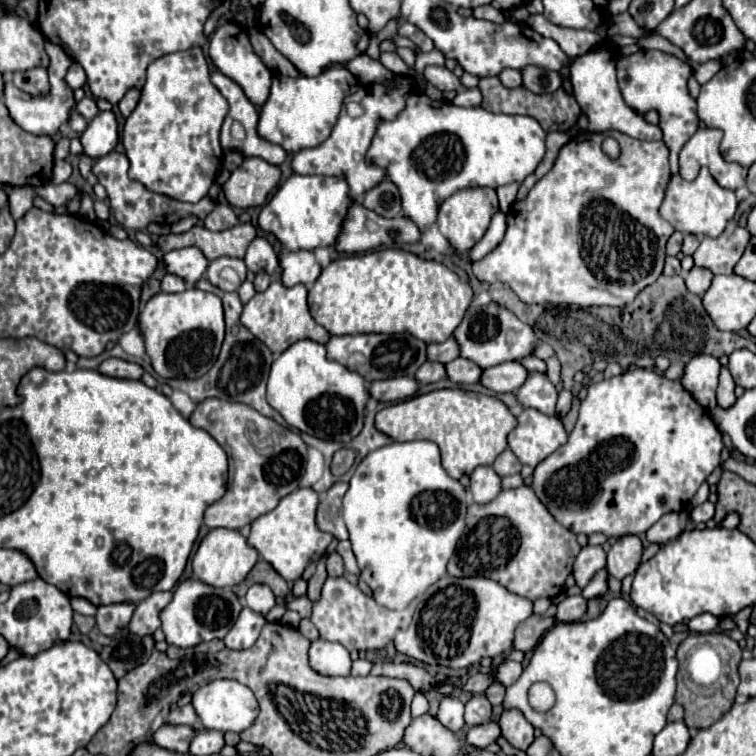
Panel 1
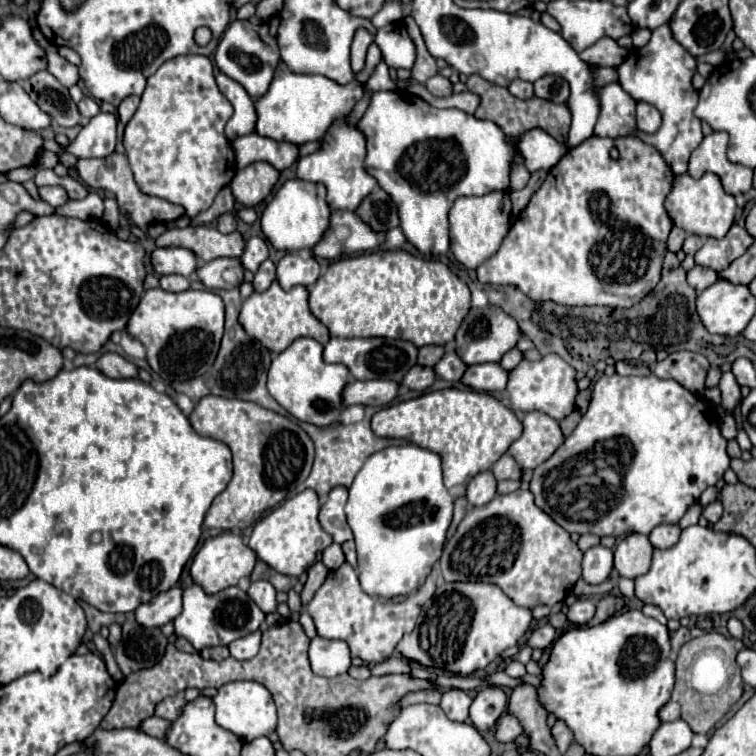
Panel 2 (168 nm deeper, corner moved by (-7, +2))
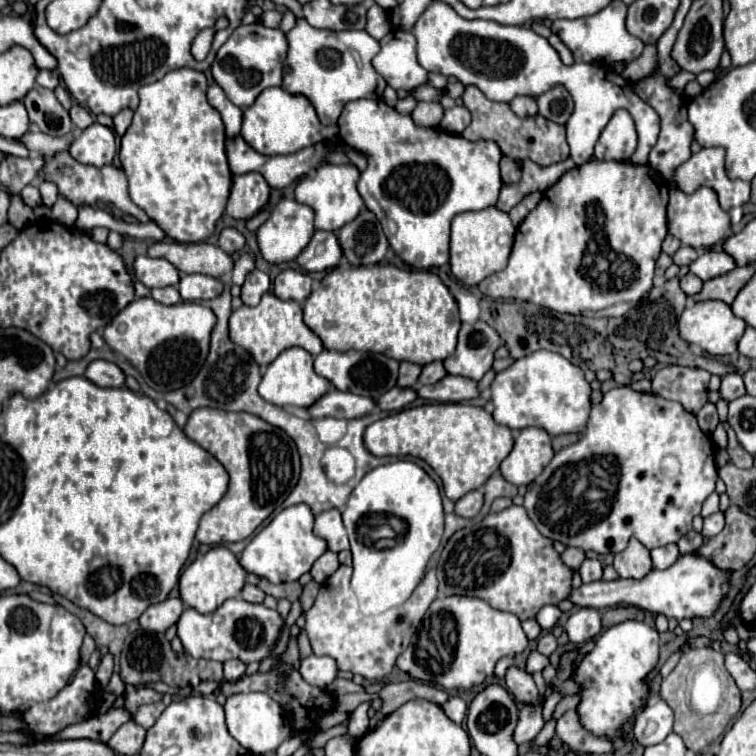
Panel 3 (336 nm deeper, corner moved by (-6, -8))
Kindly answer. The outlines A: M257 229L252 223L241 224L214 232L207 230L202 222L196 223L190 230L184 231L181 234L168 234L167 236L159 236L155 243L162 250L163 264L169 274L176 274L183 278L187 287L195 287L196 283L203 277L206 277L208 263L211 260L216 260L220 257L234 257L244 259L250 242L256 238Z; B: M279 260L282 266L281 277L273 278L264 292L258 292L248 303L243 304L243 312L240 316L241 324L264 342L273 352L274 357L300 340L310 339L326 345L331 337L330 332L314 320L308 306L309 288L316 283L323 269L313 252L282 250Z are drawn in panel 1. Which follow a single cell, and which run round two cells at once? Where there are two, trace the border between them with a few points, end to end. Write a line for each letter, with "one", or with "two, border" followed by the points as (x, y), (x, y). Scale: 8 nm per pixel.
A: two, border (163, 253), (171, 249), (194, 245), (209, 260)
B: two, border (280, 277), (285, 285), (290, 286), (302, 283), (308, 289)

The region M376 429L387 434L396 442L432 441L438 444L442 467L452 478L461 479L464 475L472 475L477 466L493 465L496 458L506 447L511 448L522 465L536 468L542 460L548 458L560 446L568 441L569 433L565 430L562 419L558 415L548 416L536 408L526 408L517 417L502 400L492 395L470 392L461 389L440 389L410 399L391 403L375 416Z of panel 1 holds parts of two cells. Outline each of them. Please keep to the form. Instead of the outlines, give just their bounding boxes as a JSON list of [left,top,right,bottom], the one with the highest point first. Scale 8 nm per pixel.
[[375,389,518,478],[508,408,569,468]]

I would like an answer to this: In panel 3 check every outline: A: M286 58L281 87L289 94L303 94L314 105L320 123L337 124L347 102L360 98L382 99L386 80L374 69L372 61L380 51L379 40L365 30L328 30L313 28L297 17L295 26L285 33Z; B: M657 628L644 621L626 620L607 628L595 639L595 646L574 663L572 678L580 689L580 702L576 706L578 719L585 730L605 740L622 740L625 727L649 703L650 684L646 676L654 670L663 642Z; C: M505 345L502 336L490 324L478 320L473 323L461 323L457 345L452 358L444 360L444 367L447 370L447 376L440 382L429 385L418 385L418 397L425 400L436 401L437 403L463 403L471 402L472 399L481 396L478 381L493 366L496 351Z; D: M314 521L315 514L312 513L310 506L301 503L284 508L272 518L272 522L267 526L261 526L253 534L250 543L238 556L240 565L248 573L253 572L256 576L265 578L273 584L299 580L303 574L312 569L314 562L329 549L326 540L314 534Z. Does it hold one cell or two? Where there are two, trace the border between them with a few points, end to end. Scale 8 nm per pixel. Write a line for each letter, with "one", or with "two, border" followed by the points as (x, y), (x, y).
A: one
B: one
C: two, border (447, 375), (470, 377), (477, 381)
D: one

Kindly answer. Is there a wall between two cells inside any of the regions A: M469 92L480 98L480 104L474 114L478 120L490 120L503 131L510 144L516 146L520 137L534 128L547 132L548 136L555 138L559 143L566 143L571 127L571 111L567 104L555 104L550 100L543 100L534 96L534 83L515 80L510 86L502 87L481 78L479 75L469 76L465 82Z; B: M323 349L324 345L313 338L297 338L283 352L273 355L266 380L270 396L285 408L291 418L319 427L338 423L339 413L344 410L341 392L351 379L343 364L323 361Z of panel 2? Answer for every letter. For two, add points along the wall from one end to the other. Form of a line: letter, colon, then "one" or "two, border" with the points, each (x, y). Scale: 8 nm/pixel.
A: two, border (508, 87), (508, 91), (516, 97), (521, 99), (533, 97)
B: one

